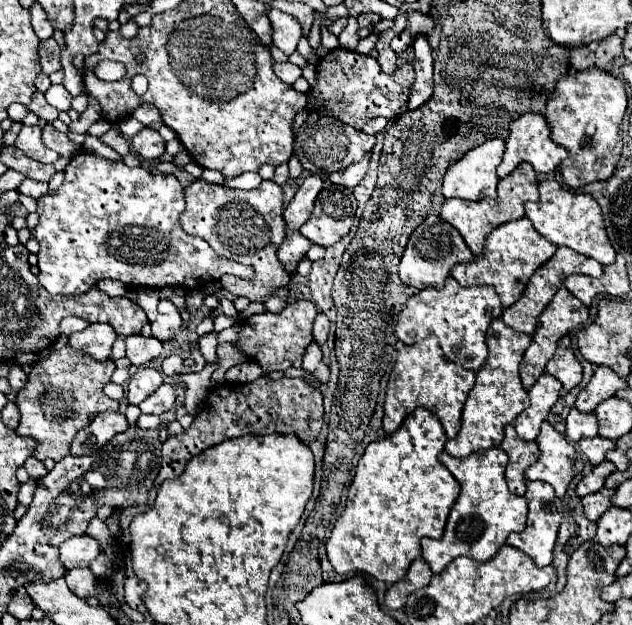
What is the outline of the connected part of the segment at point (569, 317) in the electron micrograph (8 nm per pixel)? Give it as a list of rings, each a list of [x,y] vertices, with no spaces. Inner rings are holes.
[[[561,288],[553,300],[549,302],[549,306],[541,312],[539,320],[537,320],[537,330],[533,334],[533,342],[529,344],[529,348],[525,350],[523,354],[523,362],[521,362],[521,382],[523,382],[523,388],[529,390],[535,380],[545,372],[545,364],[549,362],[549,358],[555,354],[555,348],[557,348],[557,342],[561,336],[565,336],[569,330],[585,324],[589,318],[589,310],[585,304],[581,304],[567,288]]]

